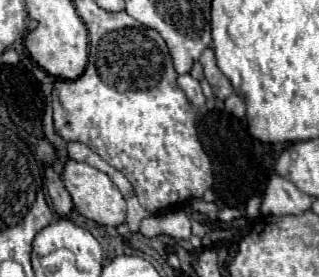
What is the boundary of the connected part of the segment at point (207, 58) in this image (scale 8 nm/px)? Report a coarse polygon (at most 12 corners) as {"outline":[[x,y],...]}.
{"outline":[[211,48],[201,54],[207,82],[221,100],[233,94]]}

